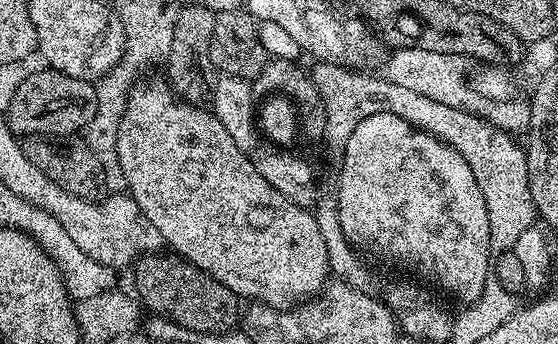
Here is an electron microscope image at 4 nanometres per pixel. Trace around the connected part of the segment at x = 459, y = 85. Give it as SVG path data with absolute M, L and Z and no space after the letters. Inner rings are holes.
M406 48L405 50L393 49L387 55L382 67L385 79L405 87L407 90L418 92L419 95L428 96L432 100L441 101L442 104L453 104L463 107L483 118L487 118L494 125L509 132L527 127L528 116L522 109L519 110L512 100L506 102L492 102L483 98L477 91L470 89L470 78L464 75L465 63L457 58L455 54L443 54L442 52L426 52L426 48ZM469 90L469 94L468 94Z

